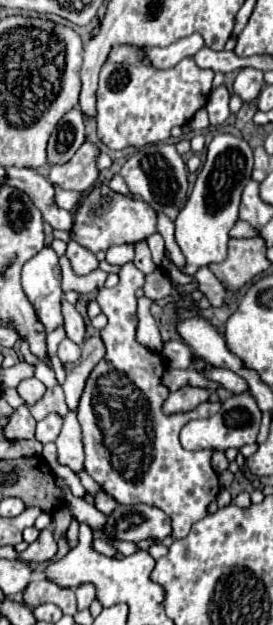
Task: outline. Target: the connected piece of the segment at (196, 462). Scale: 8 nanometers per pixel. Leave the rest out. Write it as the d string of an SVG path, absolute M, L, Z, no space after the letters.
M130 263L122 267L116 287L102 287L96 295L102 313L108 317L108 325L100 331L106 355L92 369L76 409L84 435L84 469L118 503L146 503L166 511L174 527L172 537L182 539L196 521L206 517L206 509L216 499L220 485L210 463L214 451L186 451L178 441L178 433L192 419L212 417L220 403L204 401L190 411L164 413L162 401L170 393L162 383L166 361L136 341L136 289L142 285L142 271Z

